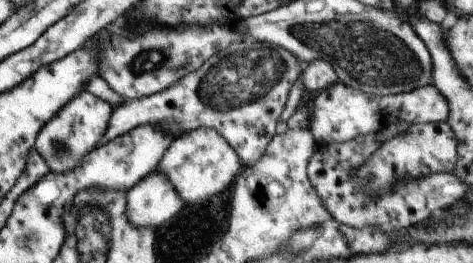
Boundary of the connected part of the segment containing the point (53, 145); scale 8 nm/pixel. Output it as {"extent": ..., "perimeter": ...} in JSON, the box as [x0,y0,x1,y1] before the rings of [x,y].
{"extent":[33,90,113,174],"perimeter":[[[84,90],[42,127],[33,148],[46,166],[49,166],[52,174],[69,173],[82,164],[82,159],[90,151],[98,147],[98,143],[109,127],[113,109],[106,101]]]}

